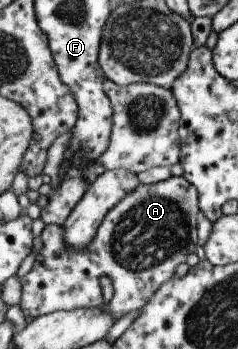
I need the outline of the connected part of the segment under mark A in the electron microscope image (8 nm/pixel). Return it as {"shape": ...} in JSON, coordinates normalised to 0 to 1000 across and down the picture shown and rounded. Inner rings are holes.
{"shape":[[[765,501],[756,504],[714,504],[685,519],[664,519],[651,524],[597,530],[584,527],[559,547],[546,547],[513,573],[500,573],[454,607],[445,607],[441,622],[429,625],[412,653],[403,656],[399,673],[378,685],[370,702],[357,711],[340,711],[315,719],[294,719],[290,725],[273,713],[273,693],[265,691],[265,653],[235,645],[185,645],[172,665],[172,705],[147,734],[147,748],[139,751],[134,768],[101,791],[84,794],[88,808],[88,845],[76,857],[71,874],[92,891],[97,905],[126,905],[130,914],[143,908],[164,908],[168,903],[189,903],[193,897],[214,897],[227,891],[290,891],[303,885],[420,885],[445,888],[475,911],[479,923],[521,905],[529,894],[571,894],[588,888],[613,862],[655,837],[655,828],[685,811],[697,808],[723,785],[731,785],[731,768],[756,751],[777,751],[782,734],[807,725],[815,708],[824,705],[824,628],[819,613],[836,605],[828,587],[828,544],[807,533]],[[420,791],[450,791],[466,802],[475,819],[475,845],[466,860],[450,871],[429,868],[420,814]]]}

